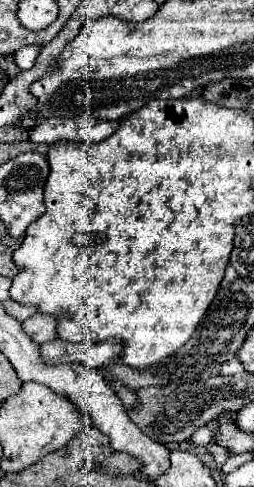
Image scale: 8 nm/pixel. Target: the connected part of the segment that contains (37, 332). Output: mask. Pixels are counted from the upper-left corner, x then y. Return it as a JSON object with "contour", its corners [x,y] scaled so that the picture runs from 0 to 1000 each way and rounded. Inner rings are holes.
{"contour":[[[138,643],[130,651],[98,655],[83,667],[91,667],[91,680],[98,680],[146,708],[224,696],[224,684],[217,684],[224,659],[217,659],[201,647]]]}

